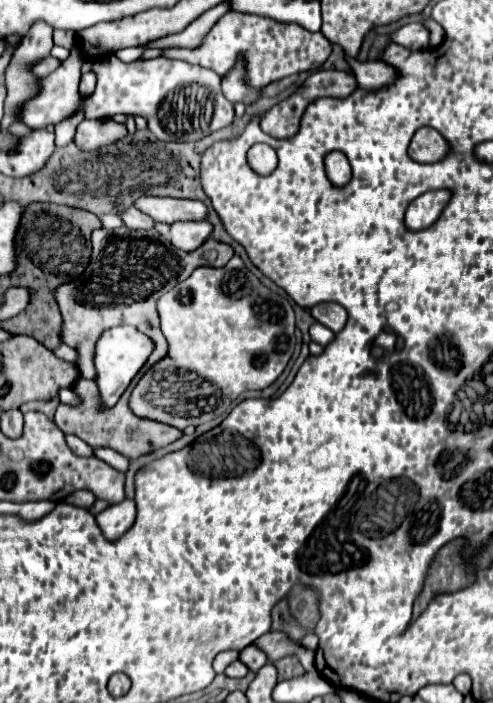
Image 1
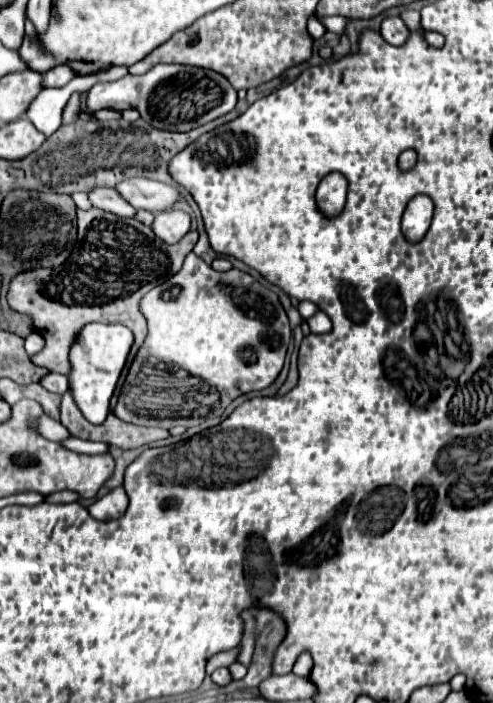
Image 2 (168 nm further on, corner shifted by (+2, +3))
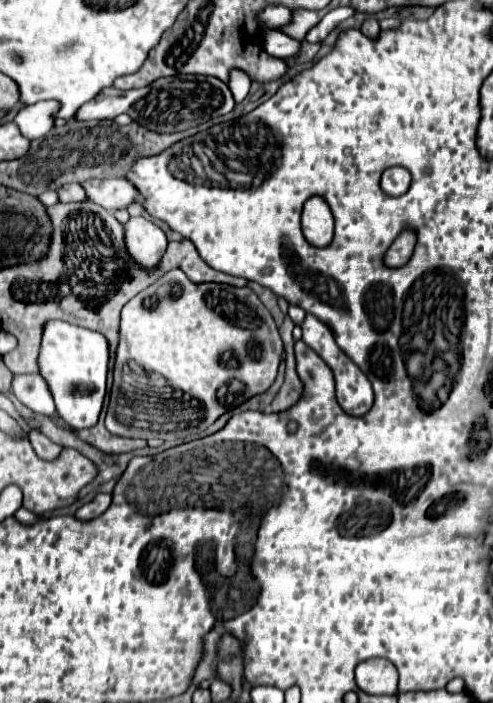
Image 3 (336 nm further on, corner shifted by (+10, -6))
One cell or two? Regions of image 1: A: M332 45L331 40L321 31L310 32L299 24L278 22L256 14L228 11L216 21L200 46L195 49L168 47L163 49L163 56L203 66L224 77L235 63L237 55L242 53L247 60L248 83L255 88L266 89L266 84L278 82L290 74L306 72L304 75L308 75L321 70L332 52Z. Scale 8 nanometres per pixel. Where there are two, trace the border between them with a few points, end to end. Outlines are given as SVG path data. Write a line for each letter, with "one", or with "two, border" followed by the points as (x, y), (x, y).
A: one

